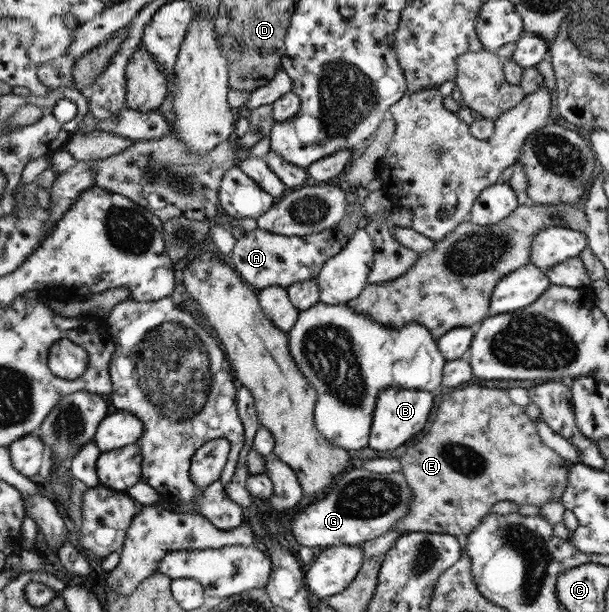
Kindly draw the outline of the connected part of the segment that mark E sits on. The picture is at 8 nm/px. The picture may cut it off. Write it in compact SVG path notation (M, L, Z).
M469 385L469 387L463 387L463 389L455 388L451 393L443 395L443 401L437 409L437 415L431 423L431 427L421 435L415 441L415 445L409 448L401 458L398 459L401 463L402 474L407 478L407 484L411 488L411 494L413 494L413 501L411 501L411 507L409 507L409 513L399 519L391 530L401 530L401 533L405 532L431 532L431 533L448 533L449 535L458 536L461 539L469 534L473 528L479 525L479 522L483 518L491 513L491 508L495 503L499 501L513 501L519 505L526 503L539 505L543 507L544 503L549 500L559 500L561 495L565 492L565 484L567 484L567 474L569 474L569 468L573 466L573 463L567 463L556 451L553 451L551 447L547 447L544 442L541 441L539 434L537 434L537 423L530 418L524 406L517 405L511 401L511 398L507 396L507 391L503 388L489 388L479 385Z

